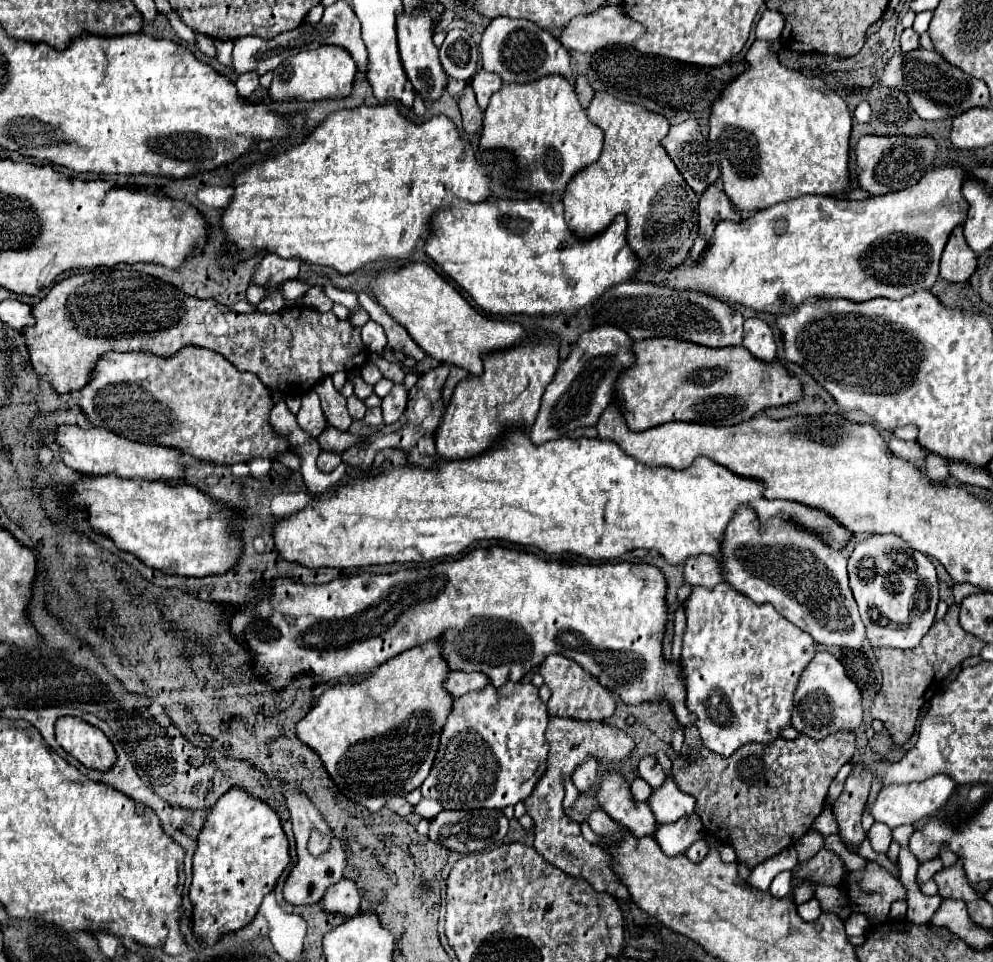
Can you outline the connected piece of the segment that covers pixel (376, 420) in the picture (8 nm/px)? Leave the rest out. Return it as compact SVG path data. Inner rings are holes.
M373 407L367 409L363 421L365 422L365 424L372 427L379 426L383 422L381 407Z

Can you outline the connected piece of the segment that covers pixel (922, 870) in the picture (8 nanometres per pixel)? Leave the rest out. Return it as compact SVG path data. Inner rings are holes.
M930 859L930 861L926 861L926 863L922 863L920 867L918 867L918 873L916 873L916 883L926 883L936 871L940 871L944 865L942 865L942 861L940 859Z

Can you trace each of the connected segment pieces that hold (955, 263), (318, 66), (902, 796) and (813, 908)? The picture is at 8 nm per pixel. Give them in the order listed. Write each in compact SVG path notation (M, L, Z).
M962 225L954 227L944 247L944 259L940 261L940 277L950 283L964 283L976 269L976 253L968 247Z
M322 45L314 51L298 53L282 61L282 65L274 69L274 79L268 91L274 99L302 97L304 101L318 101L318 99L344 97L350 93L354 73L356 73L356 63L346 49L334 45Z
M934 775L926 781L920 781L920 783L910 783L910 785L888 785L886 789L882 789L876 797L876 803L872 805L870 813L876 821L880 823L886 823L890 829L894 827L900 827L900 825L906 825L906 823L918 823L920 819L926 819L926 817L932 817L934 813L938 813L946 803L948 799L954 795L956 791L956 781L948 775Z
M810 899L810 901L802 903L802 905L798 905L798 915L800 915L802 919L806 919L806 921L814 921L820 913L822 913L822 911L820 911L820 905L816 903L816 899Z

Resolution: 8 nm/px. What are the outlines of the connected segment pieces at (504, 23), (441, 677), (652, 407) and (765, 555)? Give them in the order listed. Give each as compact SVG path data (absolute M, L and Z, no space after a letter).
M510 17L492 19L482 33L480 55L482 55L482 67L486 71L498 73L504 83L528 83L552 73L564 75L570 81L574 81L568 51L550 31L540 29L528 19L510 19Z
M440 639L416 645L382 663L364 681L328 687L318 699L316 707L296 725L298 739L318 751L336 787L352 801L364 805L368 811L378 811L390 797L408 795L430 775L440 745L442 727L454 709L454 697L444 687L444 681L452 669L442 657L442 647L444 643Z
M652 339L652 341L636 341L634 355L638 357L638 365L628 369L618 379L618 401L622 403L622 415L632 431L644 431L648 427L656 427L670 421L694 421L706 425L736 425L752 419L764 409L784 407L798 403L804 395L802 383L778 361L754 361L754 355L744 345L734 347L704 347L696 343L686 343L680 339Z
M742 507L726 529L720 561L728 585L756 603L772 603L782 617L810 633L816 643L862 649L866 627L848 585L848 559L844 551L830 549L814 533L806 533L806 529L782 515L762 527L758 525L756 513Z

